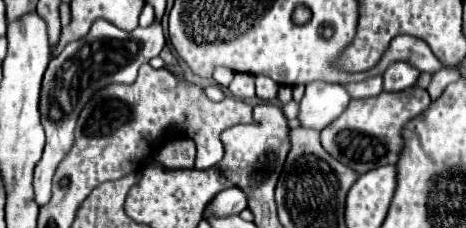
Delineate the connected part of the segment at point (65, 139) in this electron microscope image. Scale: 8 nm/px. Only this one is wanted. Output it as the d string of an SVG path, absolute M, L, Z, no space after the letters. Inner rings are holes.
M99 19L91 25L91 31L83 39L69 43L59 57L51 59L43 77L41 103L39 103L41 123L47 135L47 143L43 157L35 167L35 177L33 177L37 205L45 205L51 199L53 173L75 143L75 123L81 109L91 99L91 95L95 95L95 91L111 83L125 83L125 85L133 83L139 67L143 63L149 63L149 59L157 57L163 45L165 45L165 35L159 21L153 21L145 29L137 27L135 31L123 31L111 25L109 21Z

